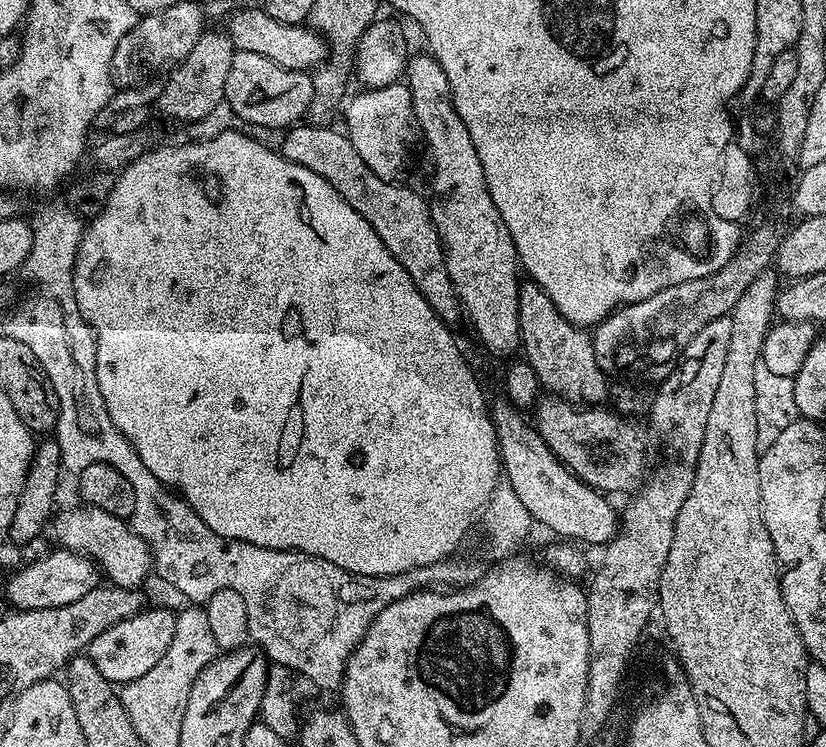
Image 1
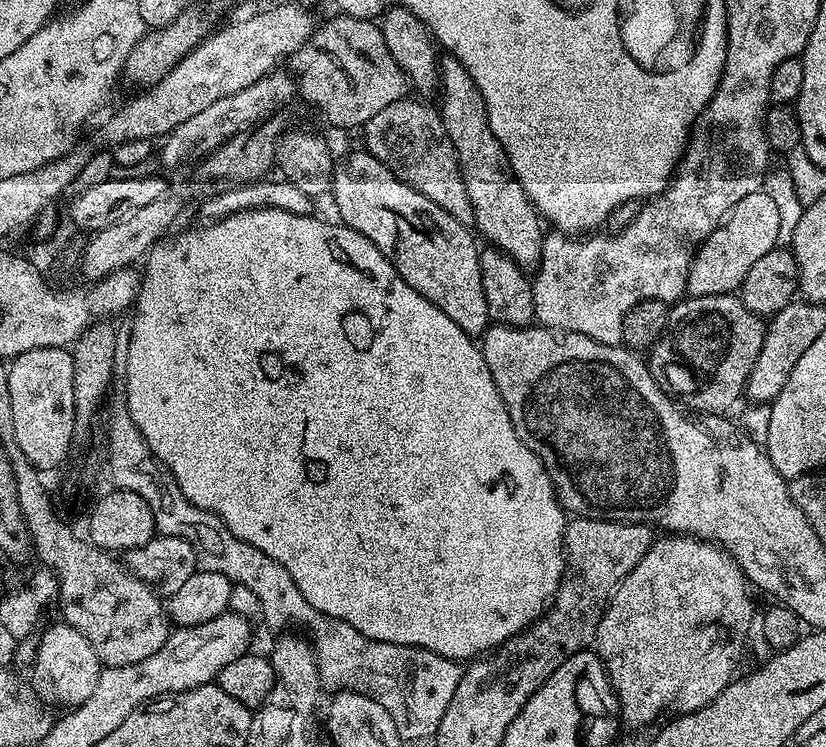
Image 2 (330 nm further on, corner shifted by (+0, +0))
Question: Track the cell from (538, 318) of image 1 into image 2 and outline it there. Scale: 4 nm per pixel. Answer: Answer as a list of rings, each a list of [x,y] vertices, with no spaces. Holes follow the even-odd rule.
[[[444,54],[439,57],[440,87],[444,97],[438,103],[438,111],[446,126],[446,134],[450,134],[450,142],[454,142],[454,150],[458,154],[460,173],[466,182],[466,194],[470,198],[470,206],[474,206],[475,231],[485,236],[491,247],[506,252],[514,262],[525,270],[535,269],[540,262],[542,242],[545,229],[540,229],[542,217],[536,207],[528,200],[526,190],[522,190],[520,181],[512,172],[508,155],[494,138],[488,125],[488,111],[484,105],[478,86],[474,86],[474,78],[458,62],[455,56]]]

